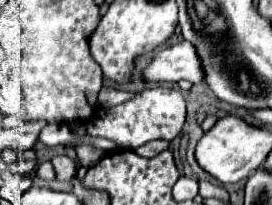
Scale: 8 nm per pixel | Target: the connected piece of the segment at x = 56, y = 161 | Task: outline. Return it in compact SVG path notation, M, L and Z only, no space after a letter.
M54 156L52 164L54 164L58 180L64 180L64 182L72 180L72 176L76 172L76 162L70 156Z

